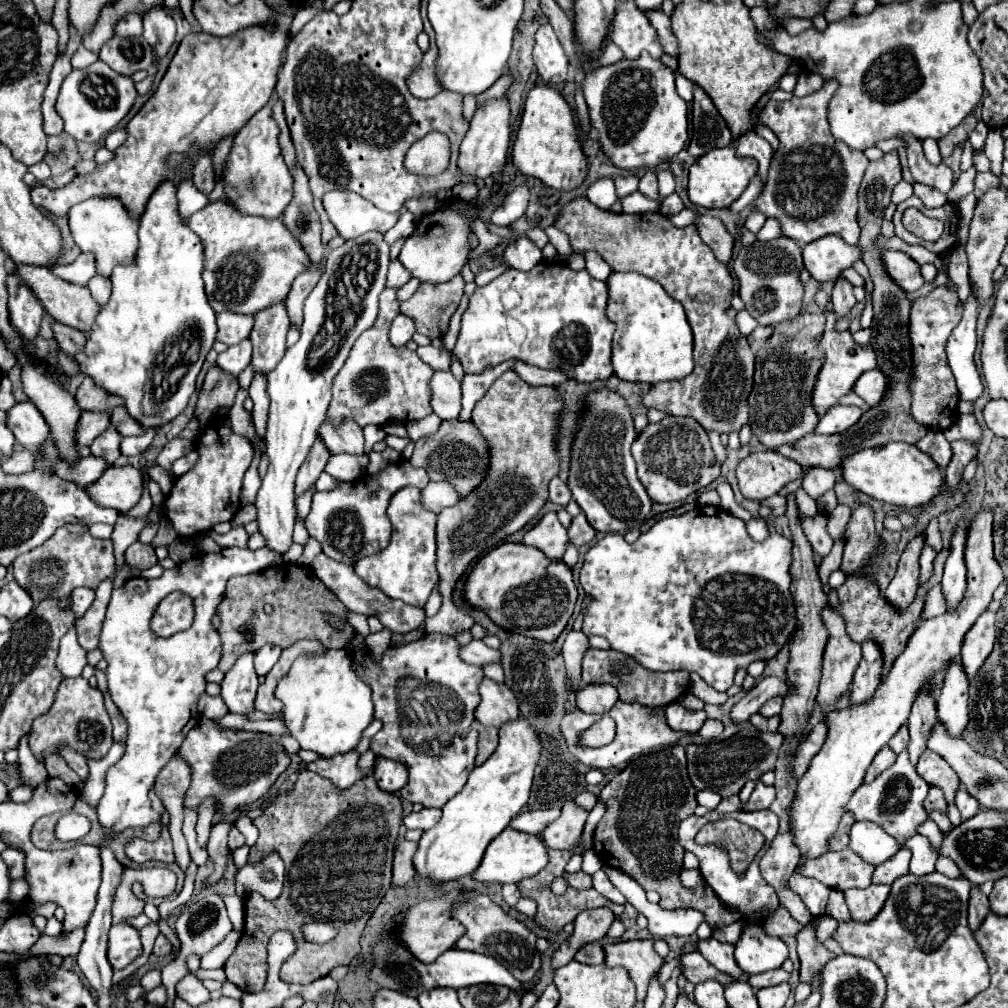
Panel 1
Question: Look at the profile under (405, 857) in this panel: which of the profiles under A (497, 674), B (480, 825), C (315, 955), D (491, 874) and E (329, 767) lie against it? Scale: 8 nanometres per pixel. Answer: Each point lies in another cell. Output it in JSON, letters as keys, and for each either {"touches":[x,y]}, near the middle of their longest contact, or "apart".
{"A":"apart","B":{"touches":[412,859]},"C":{"touches":[391,863]},"D":"apart","E":"apart"}

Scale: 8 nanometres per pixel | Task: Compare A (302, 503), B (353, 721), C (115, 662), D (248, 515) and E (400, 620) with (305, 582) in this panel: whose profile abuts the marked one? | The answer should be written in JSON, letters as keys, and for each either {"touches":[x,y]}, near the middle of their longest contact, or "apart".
{"A":"apart","B":{"touches":[335,648]},"C":{"touches":[242,574]},"D":"apart","E":{"touches":[329,588]}}

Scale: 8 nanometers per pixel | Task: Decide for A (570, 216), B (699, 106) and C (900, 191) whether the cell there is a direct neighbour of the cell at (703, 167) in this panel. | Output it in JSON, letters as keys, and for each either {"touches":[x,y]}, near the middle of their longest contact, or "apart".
{"A":"apart","B":{"touches":[713,149]},"C":"apart"}

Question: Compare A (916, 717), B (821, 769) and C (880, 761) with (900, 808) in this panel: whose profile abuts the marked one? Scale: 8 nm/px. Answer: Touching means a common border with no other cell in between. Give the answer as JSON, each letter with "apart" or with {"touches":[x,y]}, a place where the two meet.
{"A":{"touches":[909,759]},"B":{"touches":[851,796]},"C":{"touches":[882,771]}}

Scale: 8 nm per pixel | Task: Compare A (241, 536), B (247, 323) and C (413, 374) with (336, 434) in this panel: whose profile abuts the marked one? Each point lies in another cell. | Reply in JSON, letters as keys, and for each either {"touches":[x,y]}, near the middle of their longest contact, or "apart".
{"A":"apart","B":"apart","C":{"touches":[344,422]}}

